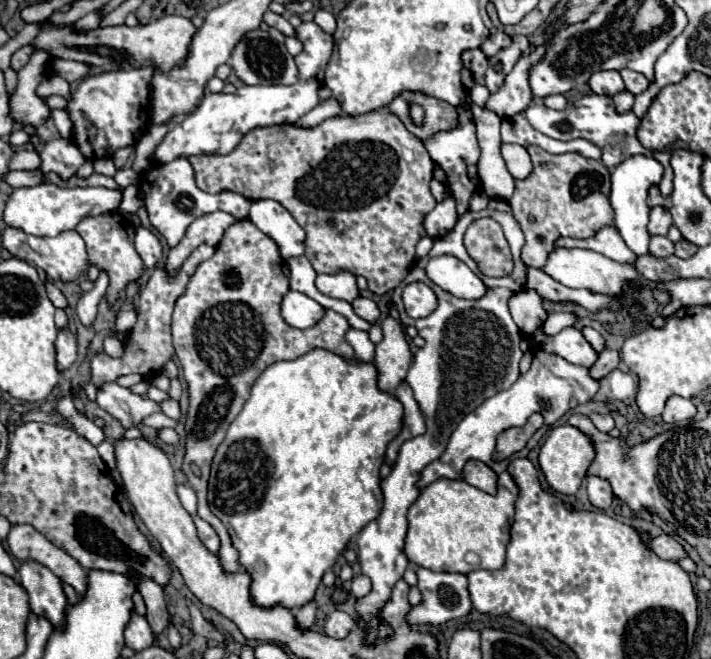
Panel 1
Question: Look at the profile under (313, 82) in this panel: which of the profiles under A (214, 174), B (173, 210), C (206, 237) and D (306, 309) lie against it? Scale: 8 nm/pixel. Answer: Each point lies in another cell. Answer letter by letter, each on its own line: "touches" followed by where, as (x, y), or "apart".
A: touches (241, 139)
B: touches (172, 160)
C: apart
D: apart

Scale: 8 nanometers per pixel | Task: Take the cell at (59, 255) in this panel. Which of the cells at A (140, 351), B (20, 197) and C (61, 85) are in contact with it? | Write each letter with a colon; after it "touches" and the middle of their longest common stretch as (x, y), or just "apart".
A: apart
B: touches (39, 235)
C: apart

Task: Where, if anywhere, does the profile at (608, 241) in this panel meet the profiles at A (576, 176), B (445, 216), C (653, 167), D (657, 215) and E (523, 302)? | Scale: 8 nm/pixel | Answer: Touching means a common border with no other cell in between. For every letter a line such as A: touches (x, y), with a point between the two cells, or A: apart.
A: touches (581, 238)
B: apart
C: touches (624, 241)
D: apart
E: apart

